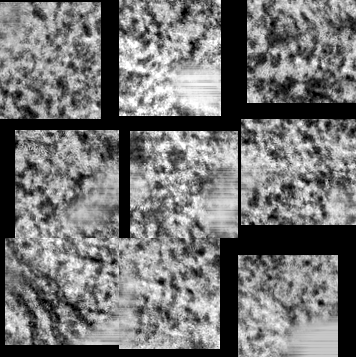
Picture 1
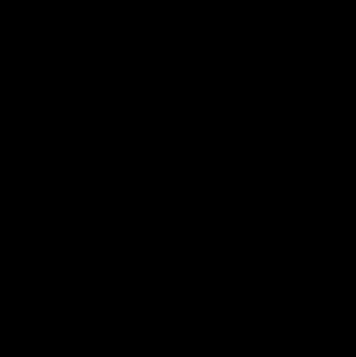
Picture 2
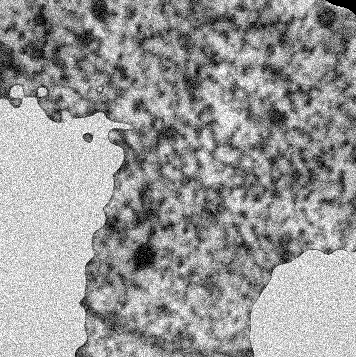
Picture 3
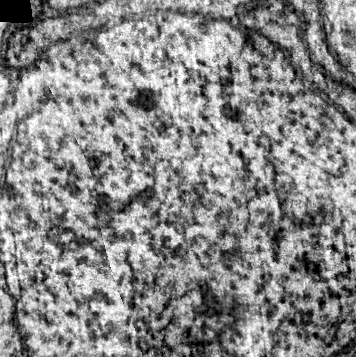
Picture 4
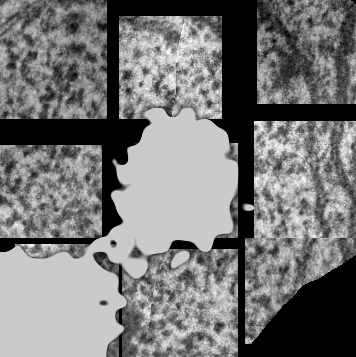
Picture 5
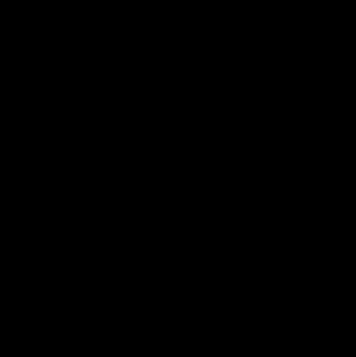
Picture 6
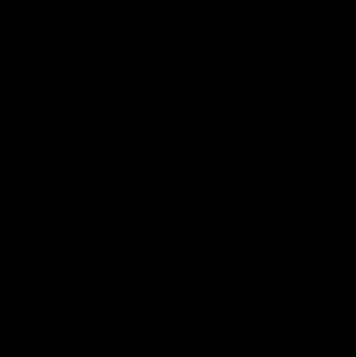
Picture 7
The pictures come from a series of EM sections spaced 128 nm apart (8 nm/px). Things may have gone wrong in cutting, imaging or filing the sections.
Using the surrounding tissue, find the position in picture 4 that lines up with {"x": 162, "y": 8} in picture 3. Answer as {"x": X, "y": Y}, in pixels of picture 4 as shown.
{"x": 258, "y": 299}

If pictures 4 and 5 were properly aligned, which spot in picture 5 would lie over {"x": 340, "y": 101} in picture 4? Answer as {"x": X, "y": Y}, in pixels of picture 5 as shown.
{"x": 330, "y": 188}

